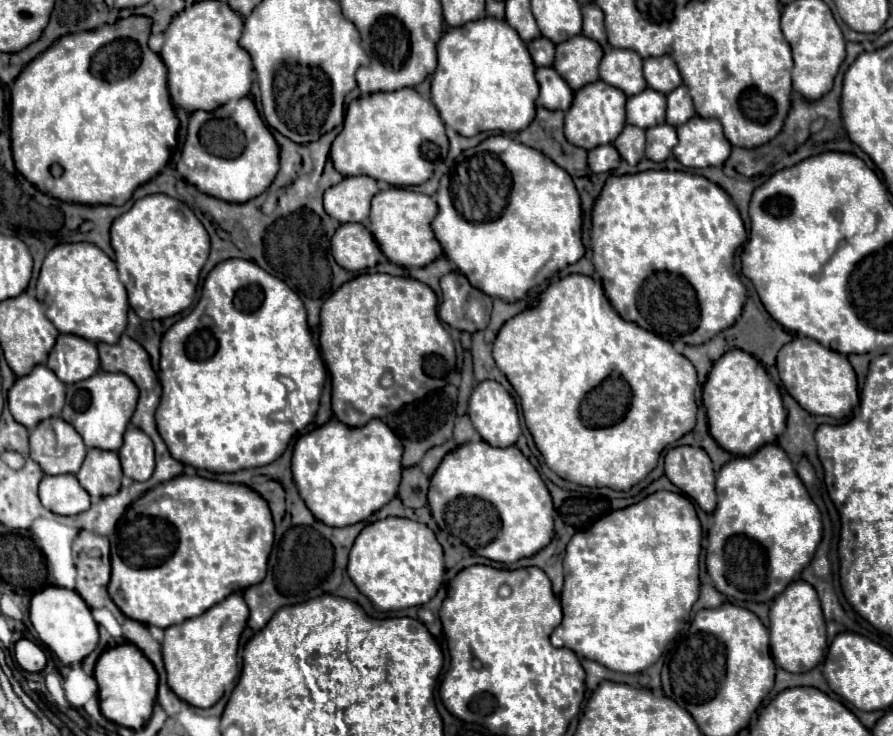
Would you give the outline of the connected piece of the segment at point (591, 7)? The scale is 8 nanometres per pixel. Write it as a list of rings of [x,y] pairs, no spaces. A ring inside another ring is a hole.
[[[588,2],[582,6],[582,16],[584,16],[584,26],[582,34],[592,36],[592,40],[600,40],[600,44],[606,46],[606,34],[604,34],[604,12],[596,8],[594,2]]]

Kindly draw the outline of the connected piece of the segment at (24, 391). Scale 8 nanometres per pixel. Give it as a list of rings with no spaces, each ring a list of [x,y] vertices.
[[[42,364],[34,366],[30,374],[18,378],[14,382],[14,386],[8,390],[8,408],[14,416],[14,420],[24,424],[28,430],[32,430],[44,418],[58,416],[62,406],[64,406],[64,382],[60,382],[56,378],[56,374]]]

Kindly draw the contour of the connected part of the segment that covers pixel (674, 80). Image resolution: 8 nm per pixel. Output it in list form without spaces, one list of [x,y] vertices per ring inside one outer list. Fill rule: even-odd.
[[[670,56],[646,58],[644,60],[644,78],[650,88],[654,88],[662,94],[668,94],[668,92],[672,92],[672,88],[678,88],[682,84],[676,62]]]

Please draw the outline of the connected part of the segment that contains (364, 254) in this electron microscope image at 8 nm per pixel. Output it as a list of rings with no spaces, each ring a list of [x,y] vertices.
[[[342,224],[332,236],[332,256],[348,272],[378,264],[382,252],[372,232],[362,224]]]

